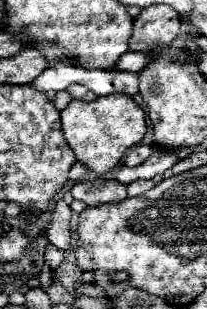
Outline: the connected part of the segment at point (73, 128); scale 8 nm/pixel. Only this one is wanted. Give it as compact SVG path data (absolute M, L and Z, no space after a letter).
M109 94L95 98L93 102L71 100L61 112L61 124L67 144L73 148L77 160L97 174L105 174L115 168L123 156L147 134L147 116L143 108L131 98L121 94Z

